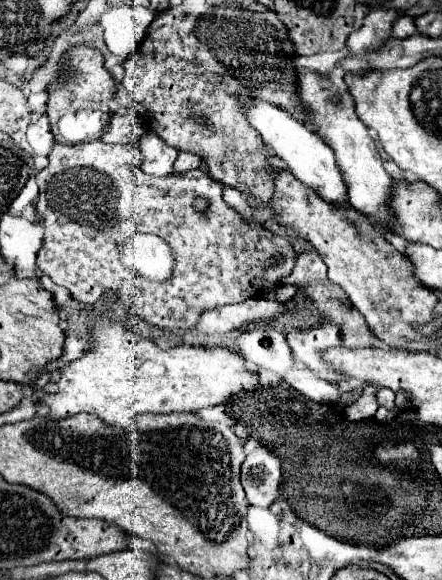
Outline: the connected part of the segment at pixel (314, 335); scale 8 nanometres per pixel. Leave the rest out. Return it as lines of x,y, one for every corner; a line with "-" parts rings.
305,250
299,252
295,256
295,268
289,276
281,278
281,286
297,286
299,290
303,290
305,294
309,294
309,300
317,304
319,312
321,312
321,324
309,330
289,330
289,346
293,350
293,356
303,362
311,372
315,372
321,380
329,382
329,384
341,384
343,382
343,374
339,370
335,370
331,364
327,364
323,360
323,352
327,348
371,348
373,346
373,334
365,322
365,318
351,306
347,294
343,294
343,290
339,290
339,286
335,286
327,274
325,274
325,264
319,258
319,254
315,250

